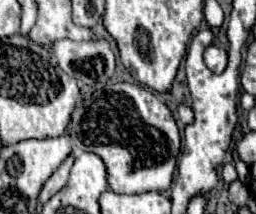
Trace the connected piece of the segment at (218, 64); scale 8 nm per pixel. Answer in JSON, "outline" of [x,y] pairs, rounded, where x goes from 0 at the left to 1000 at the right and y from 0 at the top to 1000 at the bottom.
{"outline":[[[840,206],[809,215],[801,243],[793,243],[793,271],[801,271],[801,299],[824,336],[840,346],[863,346],[879,327],[879,299],[887,299],[887,243]]]}

